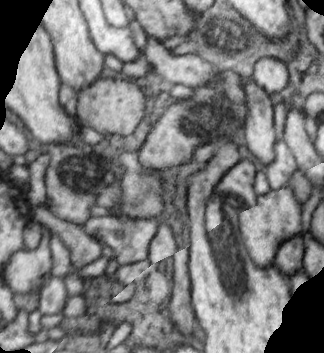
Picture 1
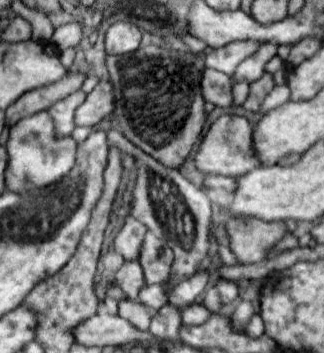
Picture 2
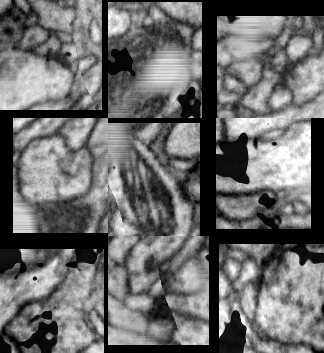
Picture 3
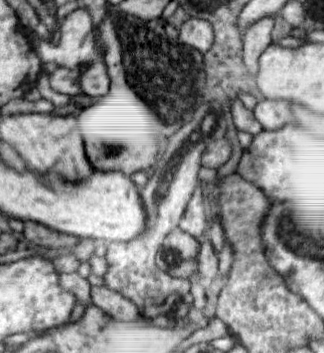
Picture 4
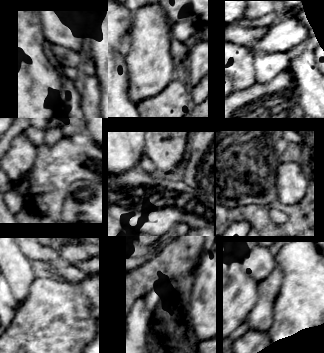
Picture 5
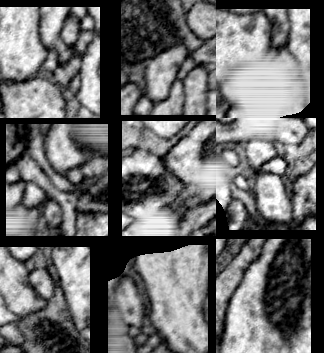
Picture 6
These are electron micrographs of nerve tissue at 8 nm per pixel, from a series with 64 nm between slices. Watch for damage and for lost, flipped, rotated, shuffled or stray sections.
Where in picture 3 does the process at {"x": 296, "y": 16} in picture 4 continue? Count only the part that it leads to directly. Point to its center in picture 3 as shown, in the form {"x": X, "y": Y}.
{"x": 34, "y": 36}

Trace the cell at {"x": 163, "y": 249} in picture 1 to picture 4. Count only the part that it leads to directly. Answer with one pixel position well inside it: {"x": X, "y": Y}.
{"x": 192, "y": 221}

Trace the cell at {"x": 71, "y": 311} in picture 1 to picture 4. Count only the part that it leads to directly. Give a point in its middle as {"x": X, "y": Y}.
{"x": 114, "y": 305}

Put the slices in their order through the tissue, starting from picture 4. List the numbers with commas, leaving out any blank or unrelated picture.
4, 5, 3, 2, 6, 1

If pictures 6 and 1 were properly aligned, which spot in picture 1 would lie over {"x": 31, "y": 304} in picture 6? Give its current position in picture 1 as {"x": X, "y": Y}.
{"x": 206, "y": 11}

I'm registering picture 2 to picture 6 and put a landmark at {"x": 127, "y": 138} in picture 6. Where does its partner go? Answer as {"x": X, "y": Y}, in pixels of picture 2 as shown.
{"x": 222, "y": 197}

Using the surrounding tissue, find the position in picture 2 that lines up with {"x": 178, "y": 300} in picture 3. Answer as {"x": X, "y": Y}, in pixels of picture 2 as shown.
{"x": 193, "y": 327}

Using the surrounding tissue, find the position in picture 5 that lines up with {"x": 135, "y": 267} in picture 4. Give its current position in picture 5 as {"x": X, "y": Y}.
{"x": 62, "y": 162}

